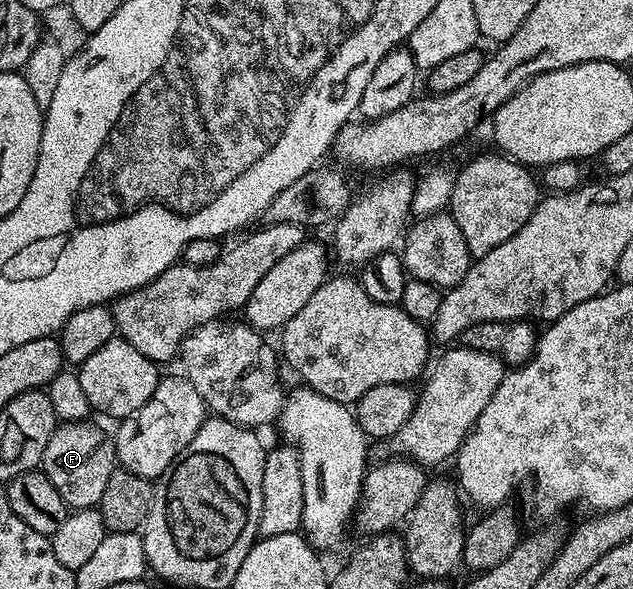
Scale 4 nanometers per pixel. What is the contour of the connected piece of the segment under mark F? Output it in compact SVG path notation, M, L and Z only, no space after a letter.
M60 423L49 438L41 461L41 471L57 486L57 494L71 510L99 505L105 486L109 486L109 474L117 467L114 439L106 440L102 430L89 423Z

